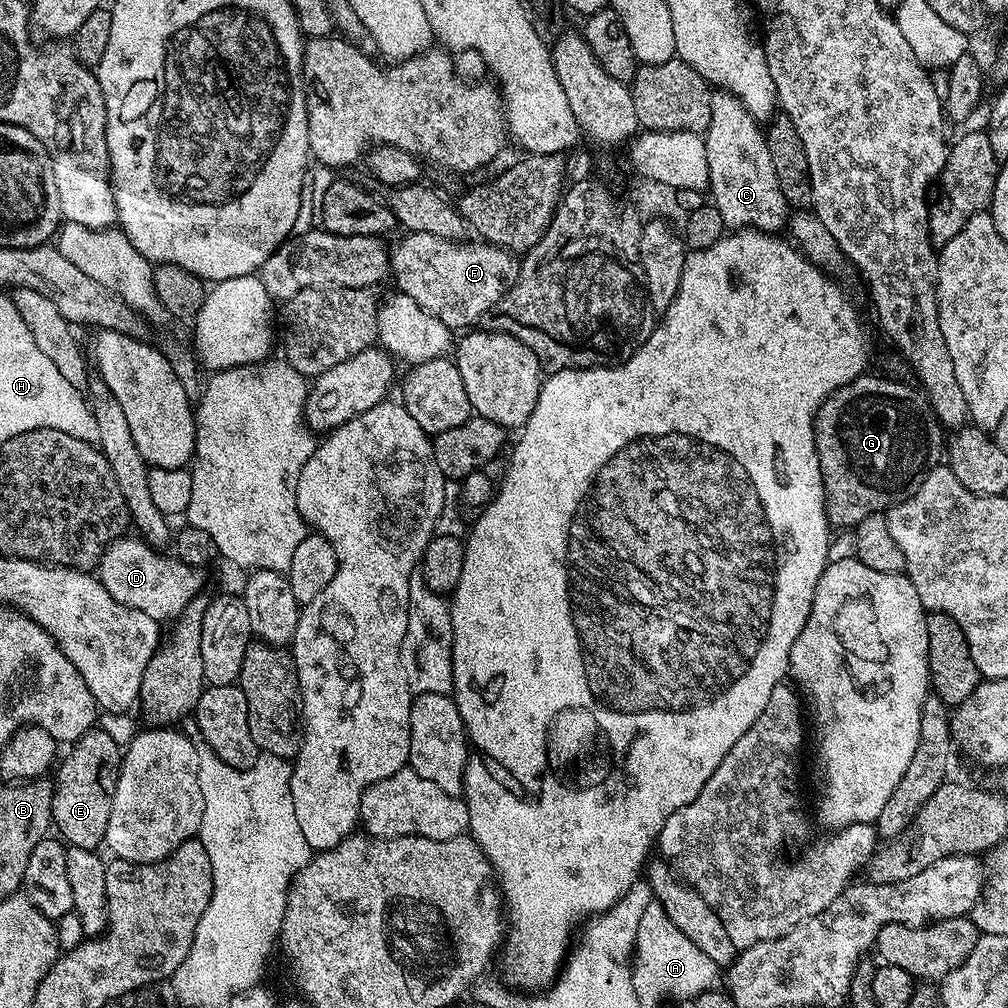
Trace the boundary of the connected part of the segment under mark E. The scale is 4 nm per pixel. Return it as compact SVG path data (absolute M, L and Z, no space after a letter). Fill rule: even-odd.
M93 726L82 739L75 741L69 748L72 749L65 756L63 753L54 772L52 823L55 831L60 831L59 835L71 847L96 850L104 844L106 822L110 822L112 798L109 789L104 789L104 784L114 786L118 782L122 748L100 726Z

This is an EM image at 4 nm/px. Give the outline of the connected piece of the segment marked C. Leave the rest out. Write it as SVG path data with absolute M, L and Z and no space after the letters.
M716 90L710 98L708 129L702 135L710 166L707 191L718 214L722 214L725 229L755 228L769 234L779 233L779 228L789 223L790 205L778 186L778 174L774 174L765 129L733 92Z

